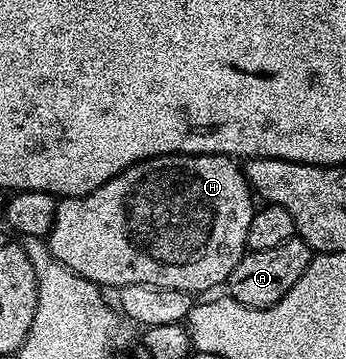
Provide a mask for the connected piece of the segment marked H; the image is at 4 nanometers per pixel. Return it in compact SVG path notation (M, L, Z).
M168 153L166 157L152 157L146 161L136 161L135 164L128 165L119 175L115 175L110 181L103 183L85 197L67 197L58 200L54 211L54 223L47 236L47 242L49 242L47 252L57 264L64 265L72 273L86 277L98 287L106 287L105 285L120 287L143 283L200 295L208 289L215 288L216 285L224 286L228 282L231 271L235 271L239 259L245 256L247 227L251 227L251 219L255 212L253 201L255 202L255 197L249 188L248 181L245 180L242 166L234 158L227 157L224 153Z

